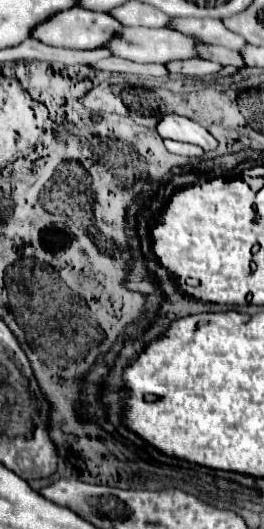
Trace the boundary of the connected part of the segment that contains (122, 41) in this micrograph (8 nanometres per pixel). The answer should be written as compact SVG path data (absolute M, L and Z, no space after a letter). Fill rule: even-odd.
M123 28L117 32L109 50L133 62L173 62L173 60L191 60L199 58L197 46L203 44L195 36L181 34L179 30L169 28Z

